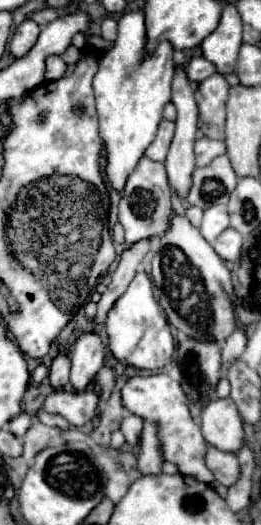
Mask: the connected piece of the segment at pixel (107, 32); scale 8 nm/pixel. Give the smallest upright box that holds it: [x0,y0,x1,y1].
[101,17,117,41]

